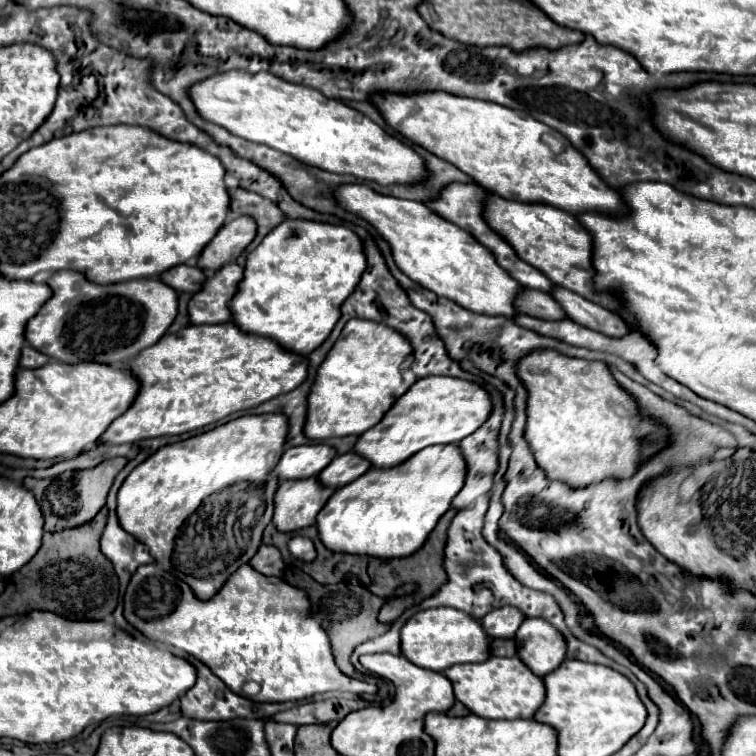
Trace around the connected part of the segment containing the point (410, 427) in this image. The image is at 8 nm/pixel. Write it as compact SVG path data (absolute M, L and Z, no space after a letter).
M425 376L391 406L377 426L359 436L355 452L367 456L377 468L391 468L427 446L459 444L489 418L491 410L491 394L481 384L451 376Z

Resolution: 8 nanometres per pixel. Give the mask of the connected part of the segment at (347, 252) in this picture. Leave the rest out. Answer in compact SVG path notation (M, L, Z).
M287 218L249 254L237 296L231 300L233 322L245 332L263 334L277 340L287 350L309 354L331 334L341 316L341 304L355 290L365 268L367 258L363 252L363 242L353 230L325 222Z

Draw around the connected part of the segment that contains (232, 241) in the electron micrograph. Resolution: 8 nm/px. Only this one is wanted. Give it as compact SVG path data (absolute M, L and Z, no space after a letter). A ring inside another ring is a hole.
M241 214L239 218L223 224L223 228L215 234L209 246L199 256L199 266L207 272L215 272L221 266L237 260L241 252L253 242L257 234L257 224L251 216Z

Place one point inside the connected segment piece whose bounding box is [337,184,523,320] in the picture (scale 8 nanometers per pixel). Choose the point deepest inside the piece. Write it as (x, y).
(431, 250)

